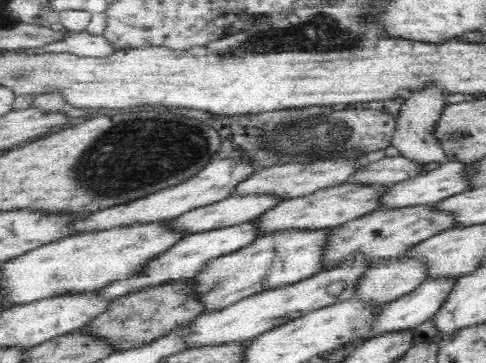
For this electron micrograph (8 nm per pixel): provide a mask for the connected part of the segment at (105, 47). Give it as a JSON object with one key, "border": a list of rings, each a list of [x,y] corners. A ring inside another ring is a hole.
{"border":[[[87,31],[73,32],[58,42],[44,45],[42,48],[38,49],[38,51],[42,51],[42,53],[66,51],[72,54],[93,57],[109,55],[113,53],[114,50],[118,50],[118,48],[113,48],[106,40],[106,37],[102,35],[92,35]]]}

